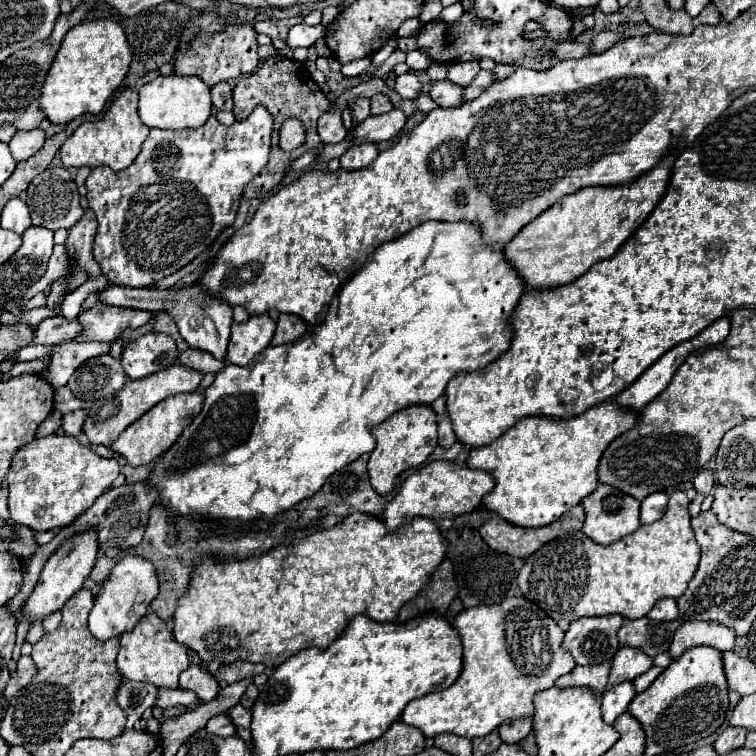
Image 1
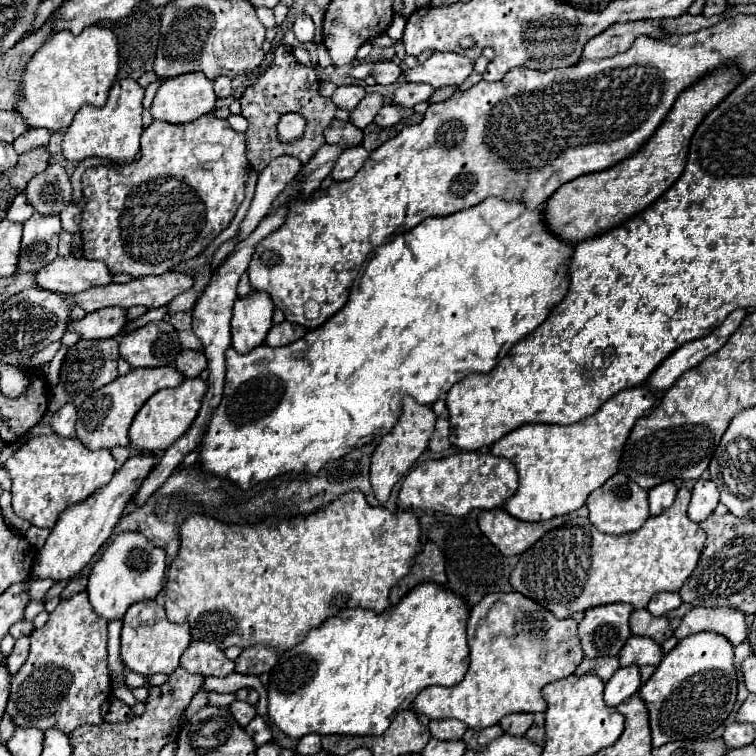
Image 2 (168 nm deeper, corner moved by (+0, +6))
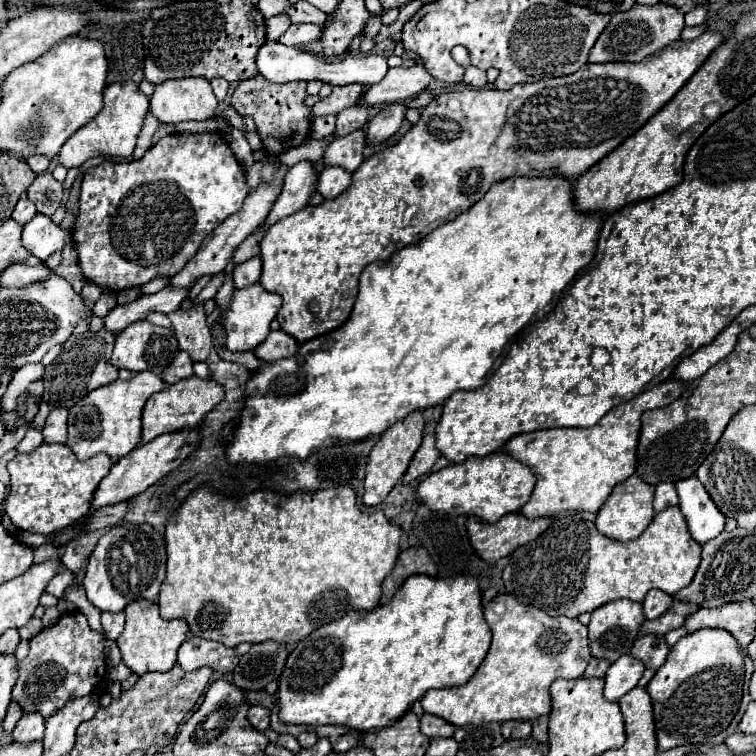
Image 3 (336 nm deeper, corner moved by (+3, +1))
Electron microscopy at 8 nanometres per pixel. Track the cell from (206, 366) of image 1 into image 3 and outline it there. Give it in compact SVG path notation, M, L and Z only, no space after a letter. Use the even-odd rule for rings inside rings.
M180 351L178 353L178 357L170 363L170 367L162 373L162 381L166 383L166 385L172 385L172 383L178 383L180 379L186 379L188 375L192 375L194 373L194 363L192 363L192 359L190 359L190 355L186 353L186 351Z

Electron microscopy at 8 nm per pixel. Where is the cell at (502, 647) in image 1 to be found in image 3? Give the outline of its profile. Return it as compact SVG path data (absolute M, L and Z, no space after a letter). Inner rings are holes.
M504 593L494 597L484 607L484 617L492 629L492 645L478 667L478 671L460 687L446 687L446 689L430 689L422 697L422 707L426 713L432 713L436 717L442 717L444 721L464 727L464 725L484 725L484 723L502 723L510 719L520 721L532 721L540 715L548 715L552 701L550 701L550 685L554 679L576 679L584 673L588 661L592 659L590 647L588 647L588 629L578 619L570 617L550 617L542 609L536 609L532 605L522 605L516 601L516 597Z

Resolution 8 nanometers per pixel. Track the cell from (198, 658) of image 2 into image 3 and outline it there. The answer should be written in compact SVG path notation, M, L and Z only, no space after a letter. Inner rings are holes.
M198 635L188 637L178 649L178 665L184 671L194 671L200 667L210 667L214 671L230 673L238 665L234 649L224 647L222 643L200 639Z

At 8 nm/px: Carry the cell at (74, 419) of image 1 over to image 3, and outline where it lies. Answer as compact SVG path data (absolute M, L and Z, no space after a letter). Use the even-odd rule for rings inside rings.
M54 407L42 429L44 443L66 443L66 419L68 411L64 407Z

